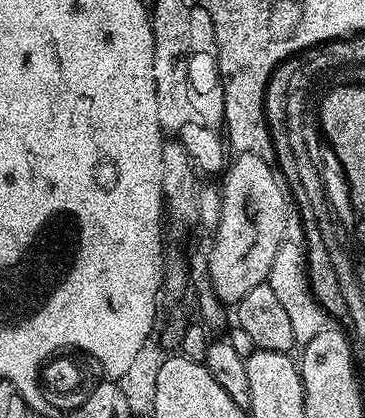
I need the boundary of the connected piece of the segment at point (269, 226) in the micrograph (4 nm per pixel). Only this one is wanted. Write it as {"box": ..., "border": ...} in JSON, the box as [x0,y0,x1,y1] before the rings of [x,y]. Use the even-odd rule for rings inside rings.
{"box":[206,153,288,305],"border":[[[239,153],[229,162],[223,174],[224,185],[221,186],[222,211],[219,226],[215,229],[214,241],[210,253],[206,255],[206,275],[209,286],[220,301],[226,305],[235,305],[251,288],[267,282],[274,256],[284,244],[286,237],[286,203],[288,197],[282,189],[269,160],[253,153]]]}

